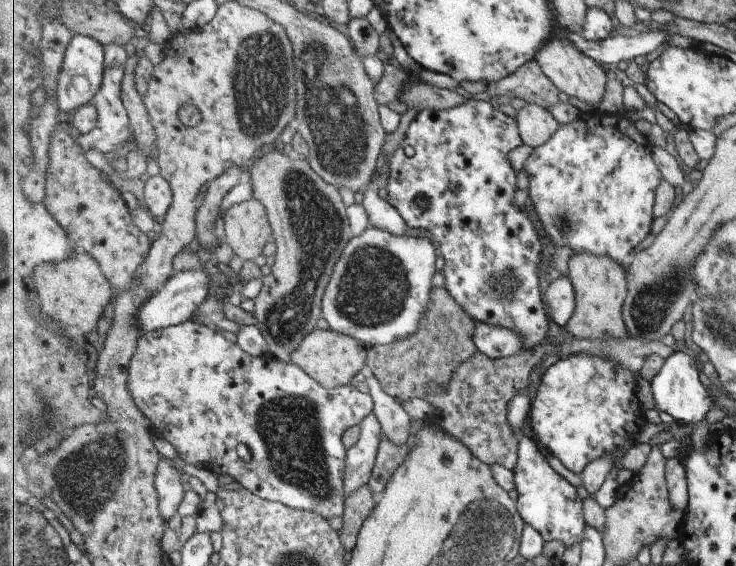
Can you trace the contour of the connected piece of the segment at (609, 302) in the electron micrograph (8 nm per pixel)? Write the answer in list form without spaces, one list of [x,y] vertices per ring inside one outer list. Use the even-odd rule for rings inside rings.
[[[577,253],[569,259],[567,276],[576,292],[576,311],[567,324],[573,336],[601,340],[629,336],[623,314],[629,293],[628,270],[617,259],[607,255]]]

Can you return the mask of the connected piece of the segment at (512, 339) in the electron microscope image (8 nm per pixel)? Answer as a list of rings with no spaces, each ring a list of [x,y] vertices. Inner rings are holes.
[[[477,322],[474,341],[479,352],[485,353],[492,359],[512,357],[521,353],[524,345],[522,337],[511,329]]]

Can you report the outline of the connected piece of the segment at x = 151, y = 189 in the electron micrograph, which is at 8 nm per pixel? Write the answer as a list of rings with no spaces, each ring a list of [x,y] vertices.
[[[158,174],[145,182],[143,190],[145,209],[153,216],[166,216],[174,206],[175,196],[171,183]]]

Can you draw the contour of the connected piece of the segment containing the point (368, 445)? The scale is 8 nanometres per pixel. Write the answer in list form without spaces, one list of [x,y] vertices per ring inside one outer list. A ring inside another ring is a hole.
[[[374,412],[362,422],[361,428],[359,442],[347,451],[344,484],[346,498],[371,480],[380,449],[383,430]]]

